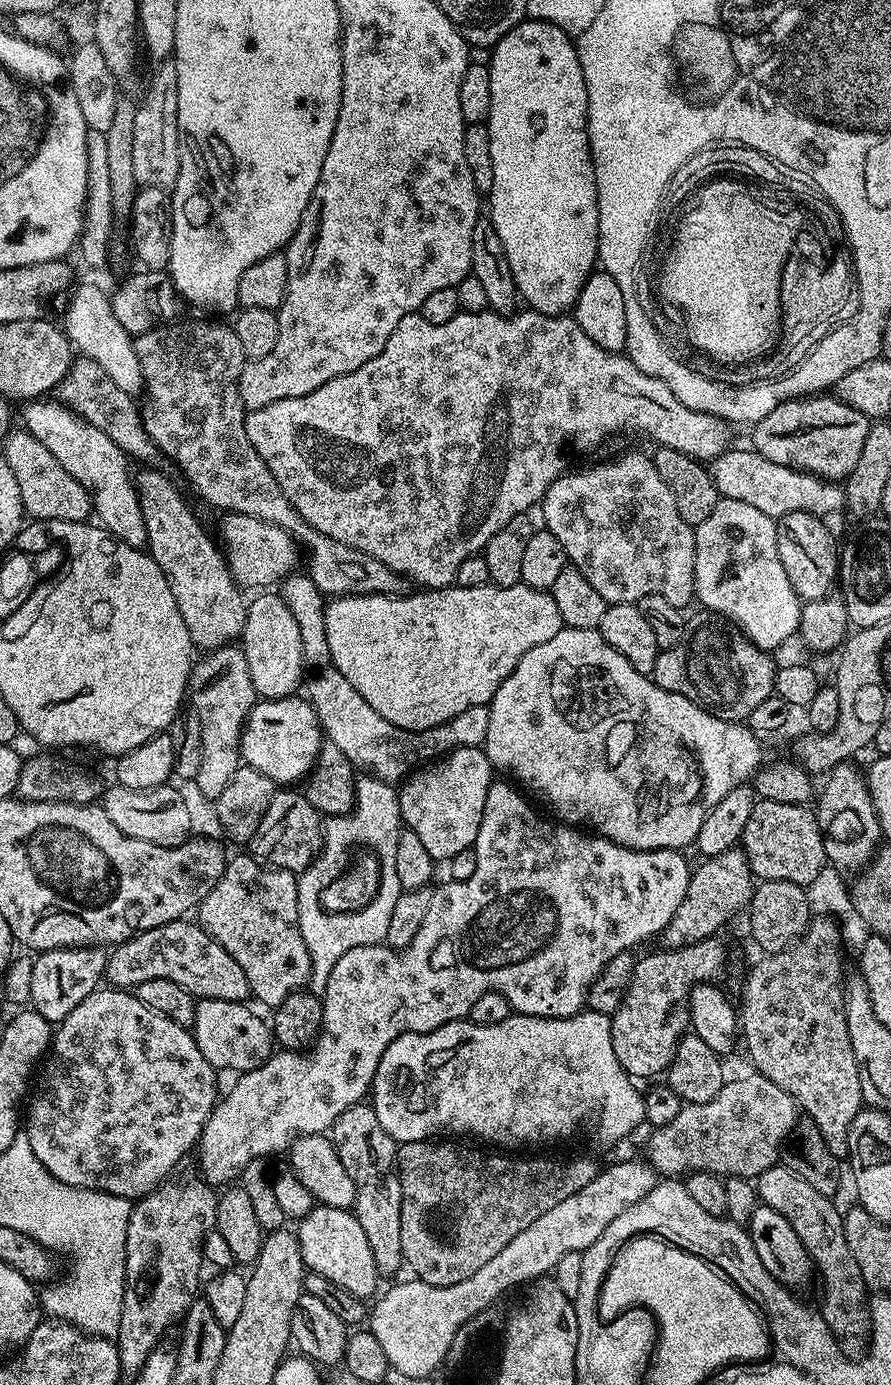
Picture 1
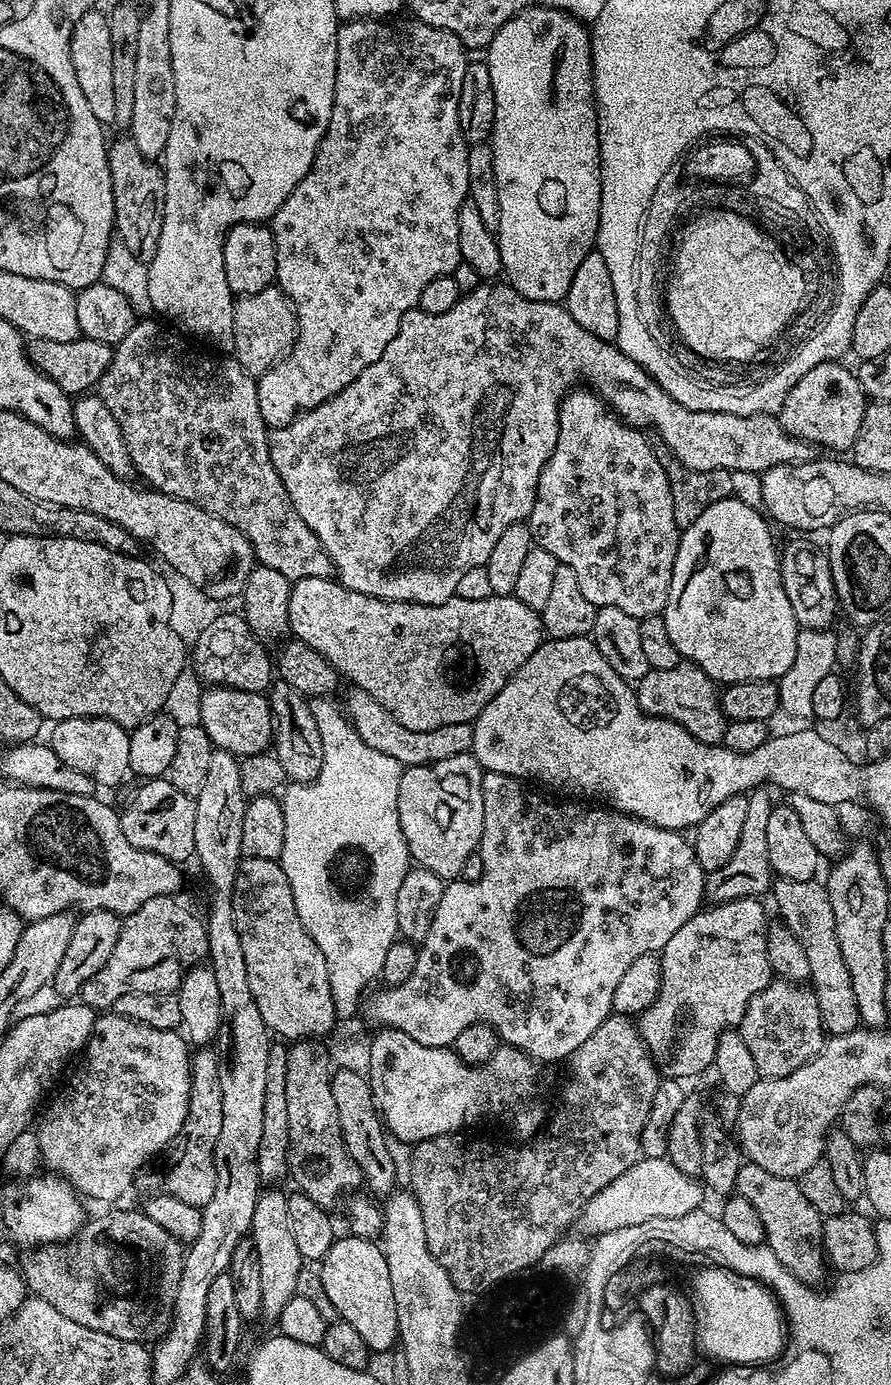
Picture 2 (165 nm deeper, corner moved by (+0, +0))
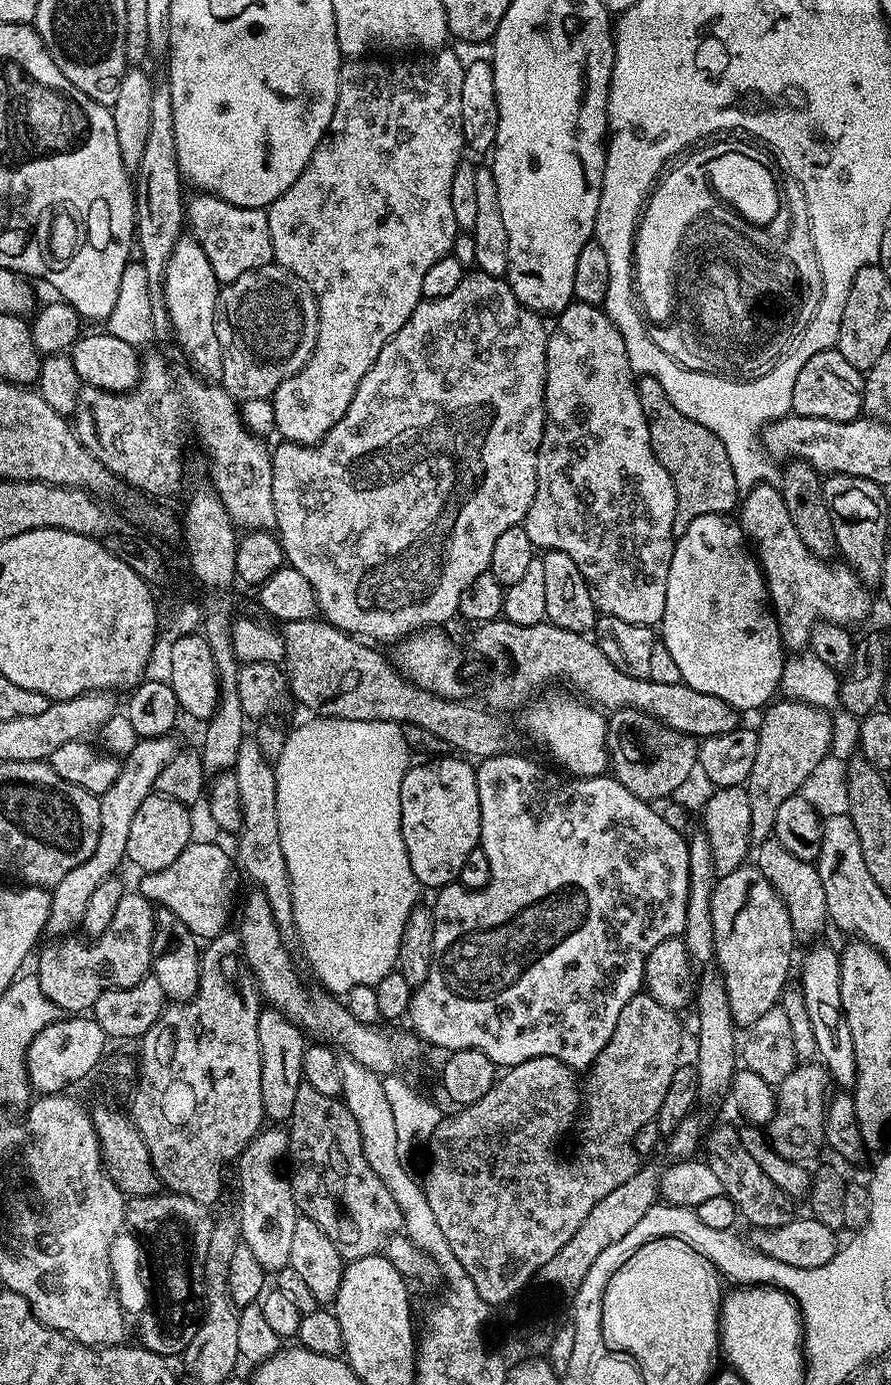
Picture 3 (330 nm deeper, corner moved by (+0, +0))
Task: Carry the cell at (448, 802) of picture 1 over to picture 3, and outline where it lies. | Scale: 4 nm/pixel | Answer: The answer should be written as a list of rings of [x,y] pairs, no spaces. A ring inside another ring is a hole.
[[[452,756],[432,760],[429,764],[413,763],[406,778],[402,778],[402,842],[406,842],[410,870],[414,870],[414,878],[418,878],[425,889],[439,890],[447,884],[457,883],[470,850],[480,843],[476,770],[467,759]]]

